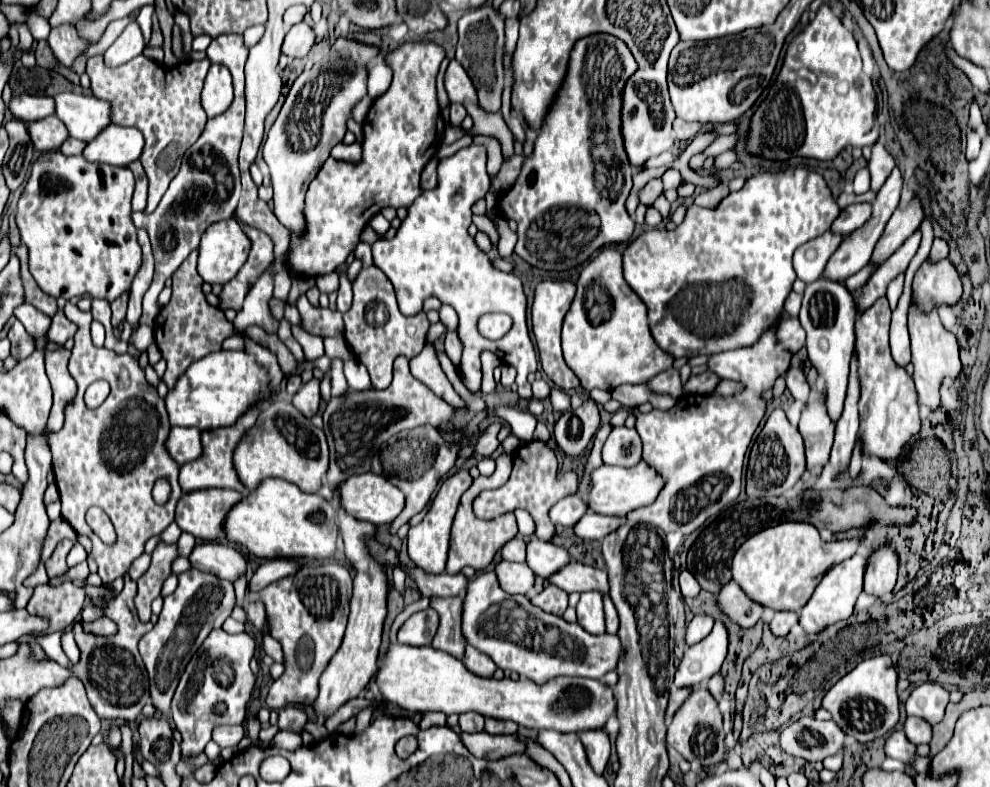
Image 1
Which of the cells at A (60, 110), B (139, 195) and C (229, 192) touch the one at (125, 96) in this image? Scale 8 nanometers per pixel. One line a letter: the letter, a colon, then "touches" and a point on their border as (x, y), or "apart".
A: touches (104, 101)
B: touches (147, 183)
C: touches (179, 168)

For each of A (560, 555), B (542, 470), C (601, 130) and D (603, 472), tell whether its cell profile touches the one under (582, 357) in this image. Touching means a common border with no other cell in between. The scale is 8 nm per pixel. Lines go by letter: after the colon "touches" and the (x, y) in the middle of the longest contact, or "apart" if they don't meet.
A: apart
B: apart
C: touches (600, 249)
D: apart

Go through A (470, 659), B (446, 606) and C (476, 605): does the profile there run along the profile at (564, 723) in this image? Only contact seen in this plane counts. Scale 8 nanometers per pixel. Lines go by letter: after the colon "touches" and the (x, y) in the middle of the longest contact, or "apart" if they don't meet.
A: touches (473, 673)
B: touches (446, 653)
C: touches (559, 675)

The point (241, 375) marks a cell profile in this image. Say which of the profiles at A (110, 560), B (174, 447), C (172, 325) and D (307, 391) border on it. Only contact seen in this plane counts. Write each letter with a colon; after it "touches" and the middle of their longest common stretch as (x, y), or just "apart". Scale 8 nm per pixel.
A: touches (167, 412)
B: touches (187, 426)
C: touches (190, 364)
D: apart

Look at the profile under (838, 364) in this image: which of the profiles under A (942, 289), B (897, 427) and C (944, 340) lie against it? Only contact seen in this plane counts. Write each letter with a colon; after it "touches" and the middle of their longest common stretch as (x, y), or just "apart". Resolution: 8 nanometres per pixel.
A: apart
B: touches (854, 333)
C: apart

